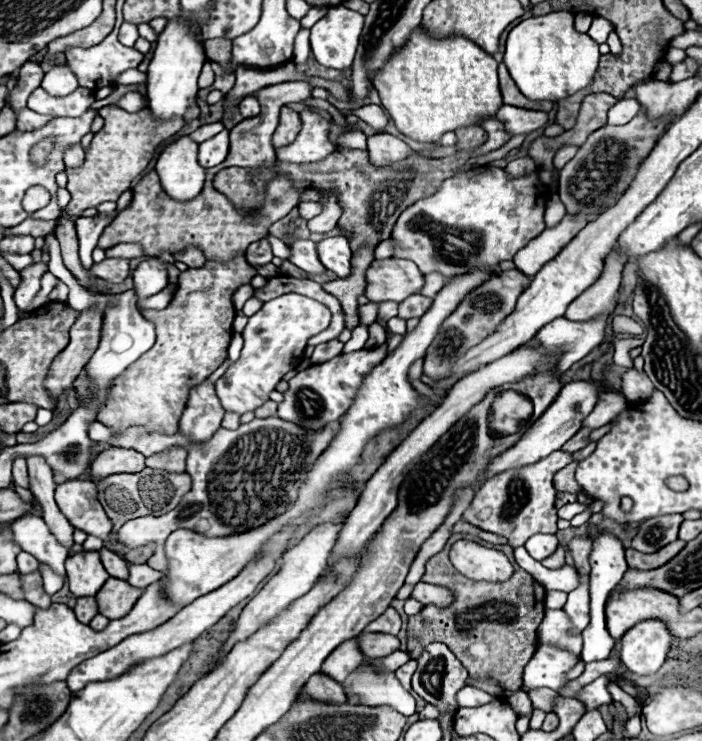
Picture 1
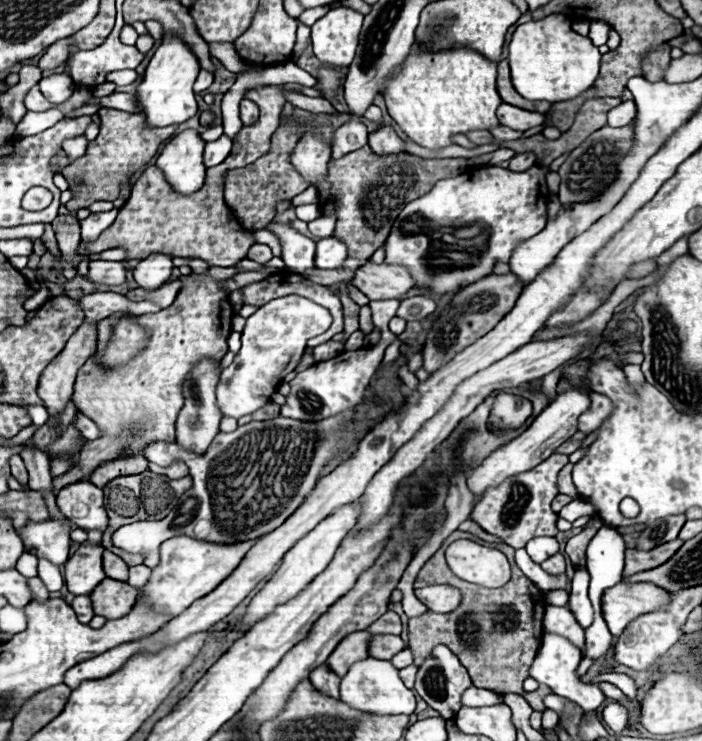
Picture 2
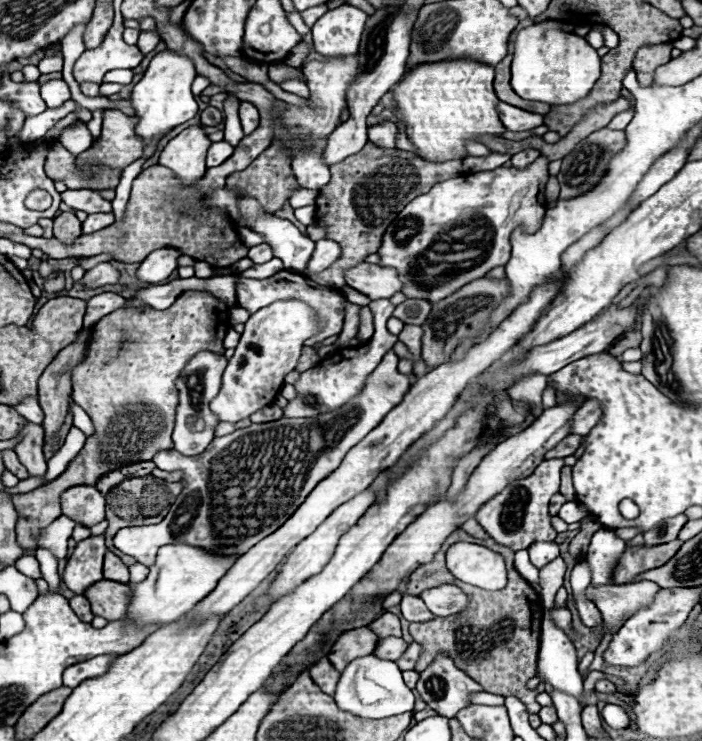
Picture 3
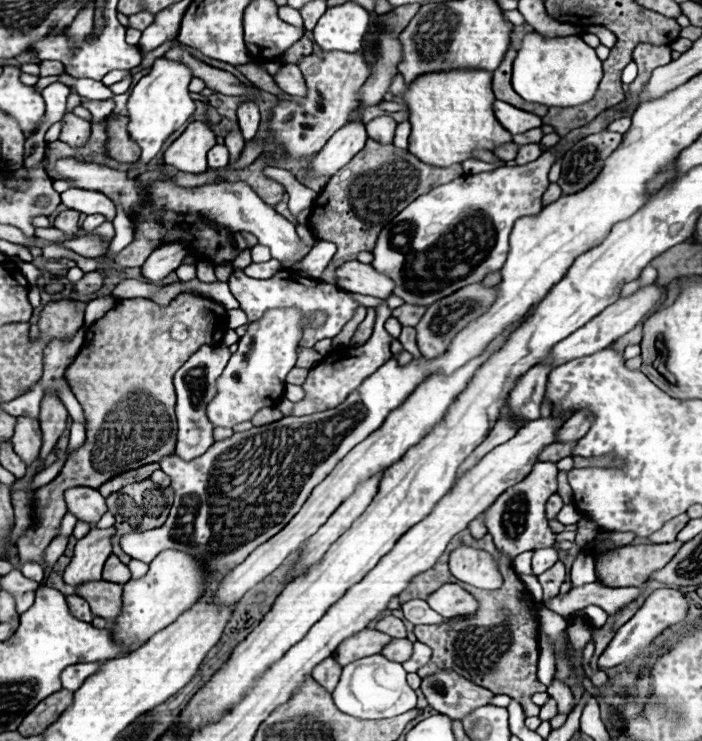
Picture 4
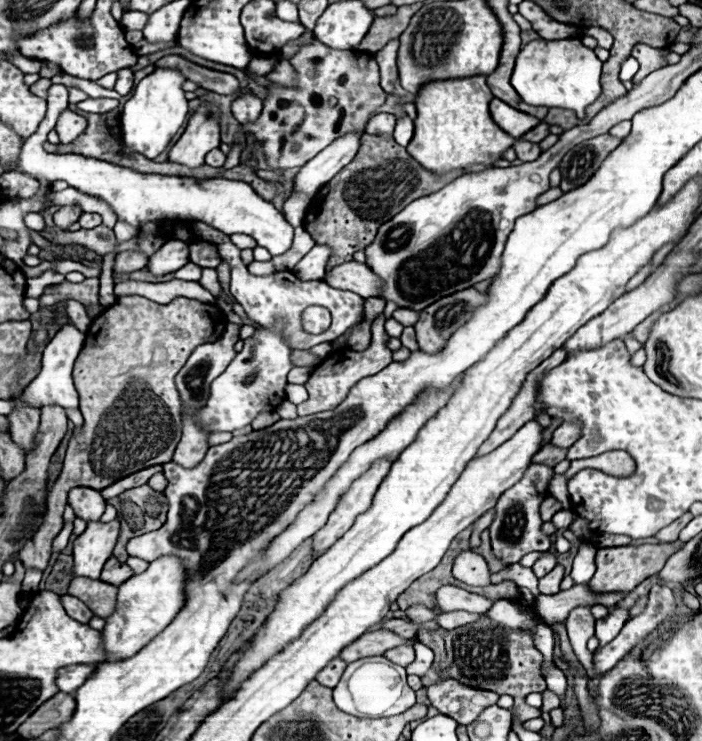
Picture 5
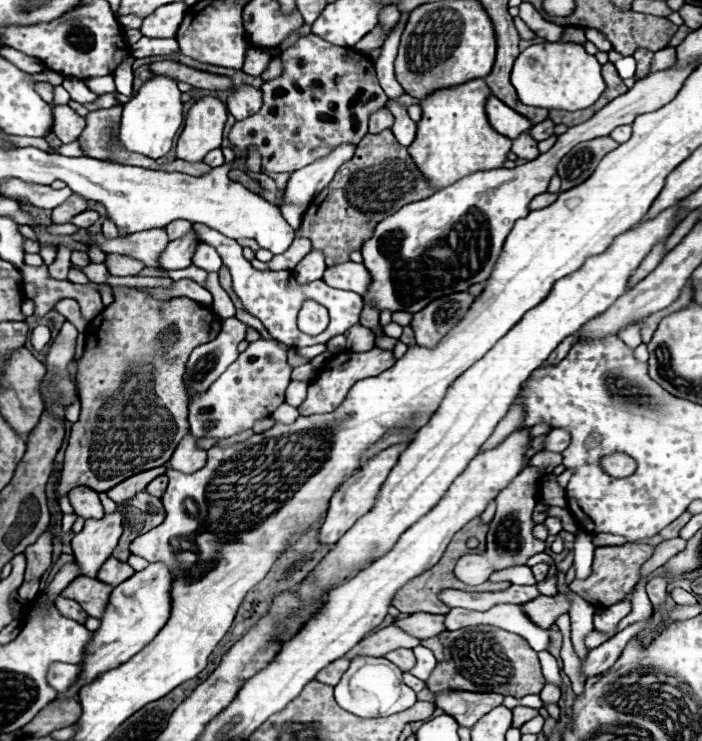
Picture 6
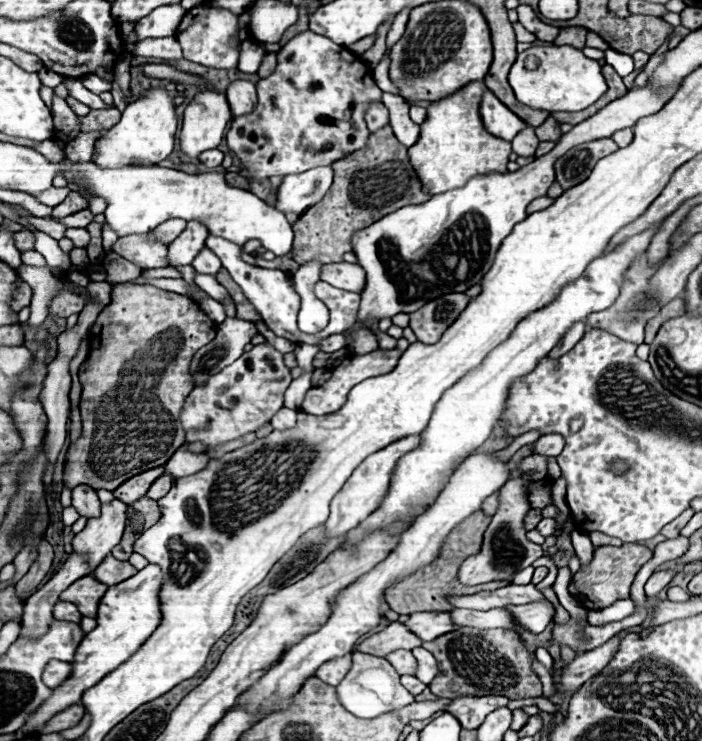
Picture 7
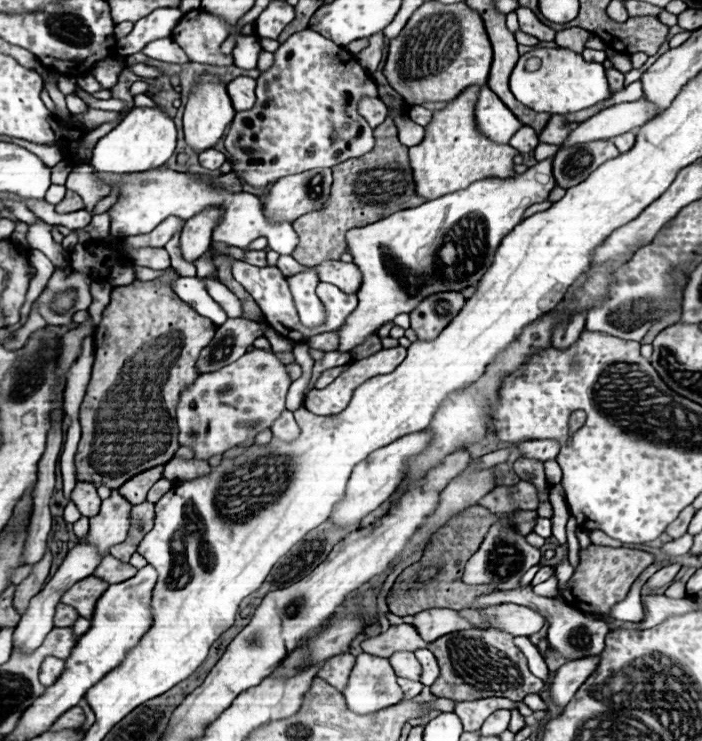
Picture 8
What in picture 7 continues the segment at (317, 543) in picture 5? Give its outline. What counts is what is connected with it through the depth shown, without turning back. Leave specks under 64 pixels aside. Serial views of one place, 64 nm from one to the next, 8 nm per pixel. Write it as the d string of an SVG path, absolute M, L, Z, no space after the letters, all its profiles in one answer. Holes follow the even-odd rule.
M410 436L410 438L400 438L398 442L392 442L390 446L370 454L354 472L352 476L346 480L346 484L342 486L342 490L338 492L338 496L334 496L334 502L330 502L330 516L324 522L324 530L326 536L330 538L338 538L342 534L346 534L346 530L352 530L358 522L362 522L368 514L372 514L378 504L382 502L388 486L390 486L390 476L400 460L400 456L404 456L406 452L414 450L418 446L418 436Z

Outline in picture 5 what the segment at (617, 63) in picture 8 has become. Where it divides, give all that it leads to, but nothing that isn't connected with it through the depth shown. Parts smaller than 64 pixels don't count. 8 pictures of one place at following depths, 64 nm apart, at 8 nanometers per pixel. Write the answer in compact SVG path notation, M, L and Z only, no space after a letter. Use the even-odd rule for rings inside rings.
M628 58L622 62L622 70L620 70L620 80L626 82L632 80L634 74L638 71L639 64L635 58Z

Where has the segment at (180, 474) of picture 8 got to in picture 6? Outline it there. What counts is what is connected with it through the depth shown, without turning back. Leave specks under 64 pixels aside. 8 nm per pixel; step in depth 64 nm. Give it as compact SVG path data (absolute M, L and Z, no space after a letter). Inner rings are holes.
M186 434L182 438L182 442L178 444L178 448L170 458L170 466L186 474L202 468L204 462L206 462L206 450L198 448L198 438L194 438L192 434Z

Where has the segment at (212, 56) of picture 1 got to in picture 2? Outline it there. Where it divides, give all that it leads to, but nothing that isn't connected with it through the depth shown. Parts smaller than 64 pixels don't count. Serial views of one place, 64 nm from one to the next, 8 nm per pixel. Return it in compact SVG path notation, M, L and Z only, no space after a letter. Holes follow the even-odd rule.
M212 42L210 44L210 54L222 62L222 66L230 72L242 72L246 68L244 62L238 60L238 54L230 42Z

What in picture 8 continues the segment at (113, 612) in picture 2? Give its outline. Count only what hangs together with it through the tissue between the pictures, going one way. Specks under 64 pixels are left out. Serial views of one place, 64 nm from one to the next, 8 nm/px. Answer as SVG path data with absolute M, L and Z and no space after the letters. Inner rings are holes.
M90 576L90 578L84 578L82 582L76 582L70 590L66 590L66 594L60 598L60 602L74 606L80 616L92 618L96 602L106 592L106 588L108 588L108 584L104 580Z

